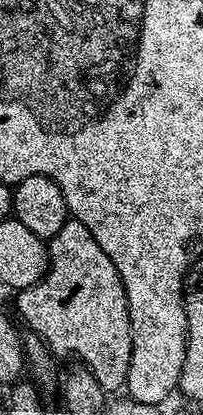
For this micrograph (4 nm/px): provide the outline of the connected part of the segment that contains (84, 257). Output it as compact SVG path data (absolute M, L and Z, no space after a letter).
M67 218L64 226L48 242L50 268L40 282L21 289L18 296L18 312L22 315L21 323L28 326L29 331L37 335L55 357L75 356L81 367L87 368L102 387L102 391L113 394L126 383L126 375L130 369L132 354L132 334L130 333L130 315L128 314L128 298L124 294L124 286L120 282L120 274L116 274L116 266L112 266L112 258L100 250L100 242L92 238L88 226L73 218Z

